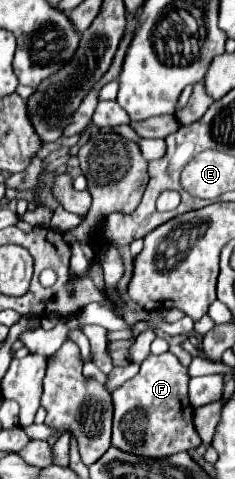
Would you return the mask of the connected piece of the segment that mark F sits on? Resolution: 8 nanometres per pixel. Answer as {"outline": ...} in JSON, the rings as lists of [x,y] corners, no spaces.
{"outline":[[[165,352],[147,356],[139,374],[113,392],[115,412],[111,444],[123,452],[145,458],[165,458],[177,452],[195,450],[201,438],[193,426],[193,406],[187,400],[189,380],[187,366],[183,366],[175,354]]]}

